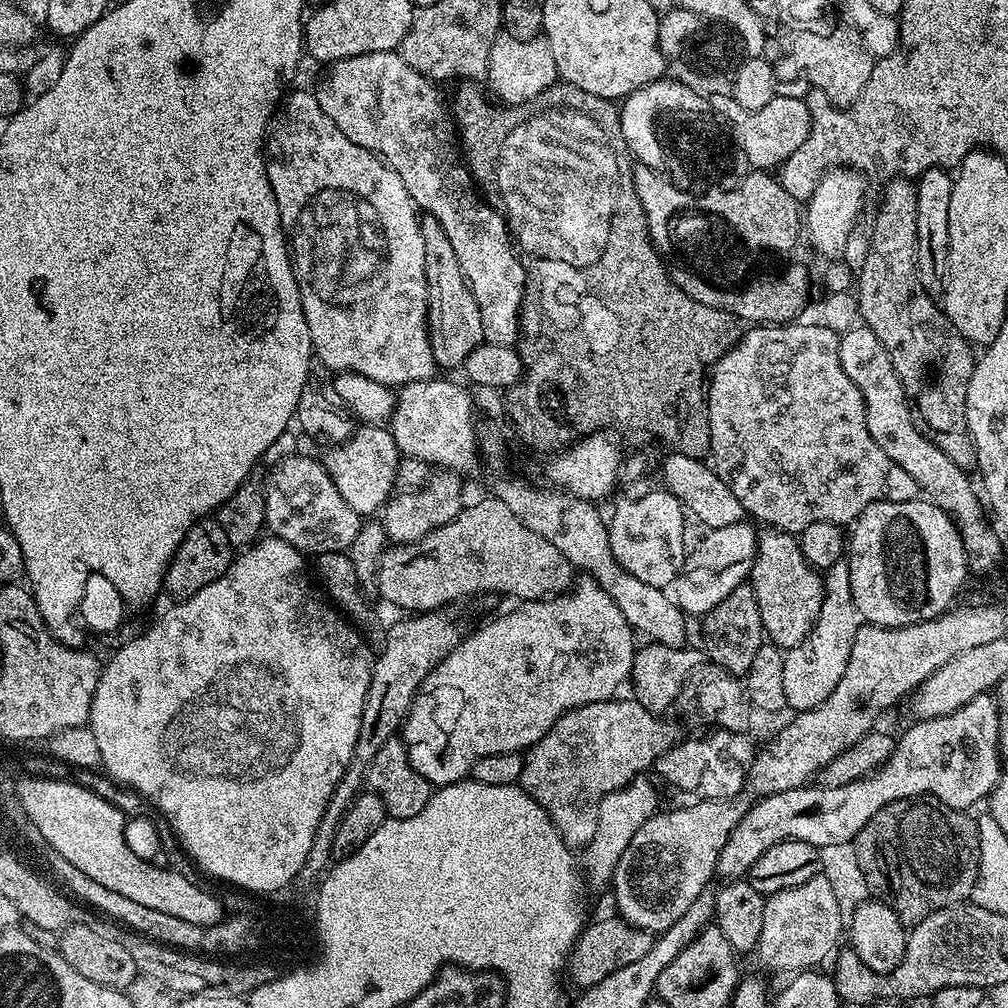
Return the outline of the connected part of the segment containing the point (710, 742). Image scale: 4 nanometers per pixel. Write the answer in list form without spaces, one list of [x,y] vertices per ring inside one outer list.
[[[715,730],[709,736],[700,736],[697,740],[681,739],[675,746],[656,759],[654,772],[657,772],[668,784],[689,792],[696,800],[729,800],[744,790],[746,768],[743,763],[734,760],[728,745],[729,733]]]

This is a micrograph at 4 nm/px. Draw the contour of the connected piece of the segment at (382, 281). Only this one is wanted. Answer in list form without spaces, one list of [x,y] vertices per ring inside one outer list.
[[[311,91],[292,92],[283,97],[277,107],[266,133],[264,142],[266,167],[274,198],[278,202],[280,227],[283,228],[290,249],[292,269],[298,282],[298,290],[302,298],[302,310],[306,314],[306,326],[310,326],[312,351],[315,359],[320,360],[332,371],[357,372],[366,378],[374,378],[374,382],[382,382],[389,386],[403,386],[415,380],[430,380],[437,375],[438,369],[434,362],[434,354],[430,350],[428,337],[428,287],[426,286],[426,249],[422,246],[422,230],[415,202],[410,198],[402,178],[384,163],[379,156],[370,150],[350,142],[338,126],[334,126],[334,118],[322,110],[318,98]]]

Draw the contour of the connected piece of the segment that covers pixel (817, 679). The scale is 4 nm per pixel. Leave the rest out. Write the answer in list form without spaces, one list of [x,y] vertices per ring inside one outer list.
[[[847,559],[840,560],[833,568],[827,569],[824,581],[824,601],[818,618],[812,628],[795,646],[783,653],[782,690],[786,705],[797,712],[822,706],[834,686],[846,674],[846,662],[850,662],[850,646],[854,646],[854,634],[858,634],[862,617],[856,610],[856,603],[850,590],[850,570]]]

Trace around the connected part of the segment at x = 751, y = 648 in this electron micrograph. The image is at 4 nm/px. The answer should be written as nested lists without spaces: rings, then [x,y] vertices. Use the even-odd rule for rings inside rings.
[[[745,582],[734,590],[730,590],[730,594],[726,594],[726,598],[722,598],[722,602],[718,602],[718,606],[714,606],[714,610],[704,613],[699,624],[700,640],[704,643],[704,652],[708,655],[707,659],[711,663],[717,664],[722,670],[726,670],[733,678],[747,677],[753,662],[755,662],[756,655],[766,644],[762,614],[758,614],[758,598],[754,598],[751,583]]]

